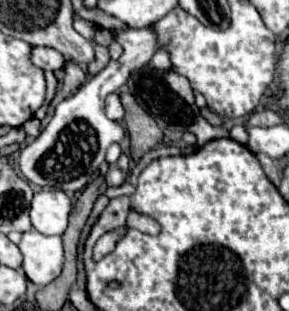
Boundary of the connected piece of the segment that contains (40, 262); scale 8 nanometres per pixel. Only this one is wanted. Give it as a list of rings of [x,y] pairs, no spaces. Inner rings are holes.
[[[32,229],[22,235],[18,247],[24,257],[22,269],[34,285],[44,287],[60,275],[64,263],[64,249],[60,237],[48,237]]]

